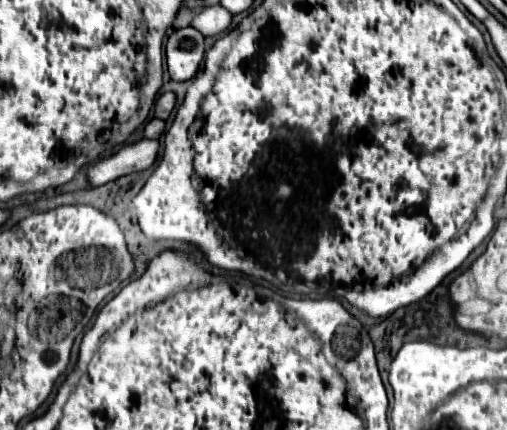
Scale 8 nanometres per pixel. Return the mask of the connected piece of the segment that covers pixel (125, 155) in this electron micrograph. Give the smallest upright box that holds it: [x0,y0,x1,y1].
[88,139,160,187]

